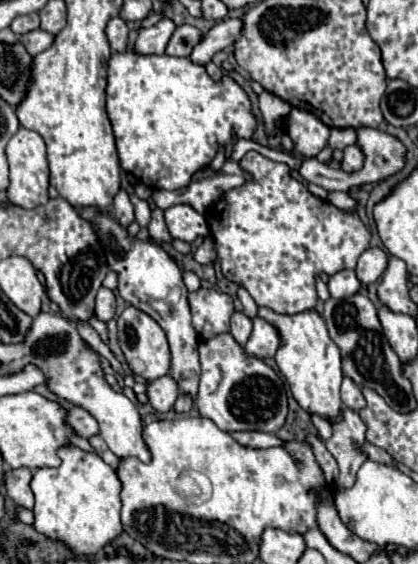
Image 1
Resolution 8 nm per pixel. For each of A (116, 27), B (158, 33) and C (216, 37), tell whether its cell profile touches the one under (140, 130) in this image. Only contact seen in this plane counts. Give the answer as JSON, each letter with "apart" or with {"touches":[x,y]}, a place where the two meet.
{"A":{"touches":[119,51]},"B":{"touches":[147,54]},"C":{"touches":[195,63]}}

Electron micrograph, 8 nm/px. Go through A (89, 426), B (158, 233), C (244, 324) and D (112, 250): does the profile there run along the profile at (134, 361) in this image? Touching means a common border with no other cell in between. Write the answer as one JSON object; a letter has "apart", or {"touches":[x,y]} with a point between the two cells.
{"A":"apart","B":"apart","C":"apart","D":{"touches":[159,326]}}

